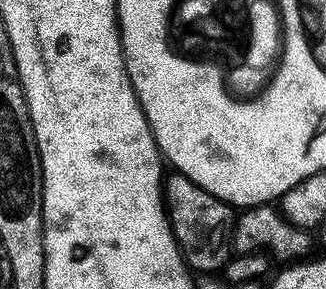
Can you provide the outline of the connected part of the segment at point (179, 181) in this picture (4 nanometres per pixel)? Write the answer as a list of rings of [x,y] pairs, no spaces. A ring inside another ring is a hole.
[[[179,173],[167,176],[164,184],[164,202],[170,212],[172,232],[184,255],[184,262],[193,272],[220,273],[228,266],[234,255],[237,212],[218,197],[206,193],[194,181]]]

